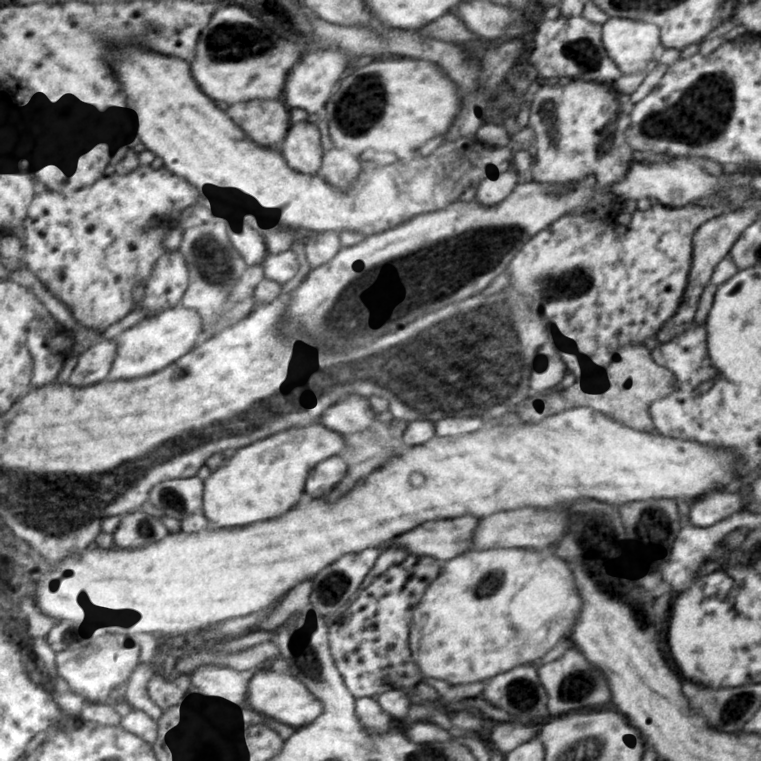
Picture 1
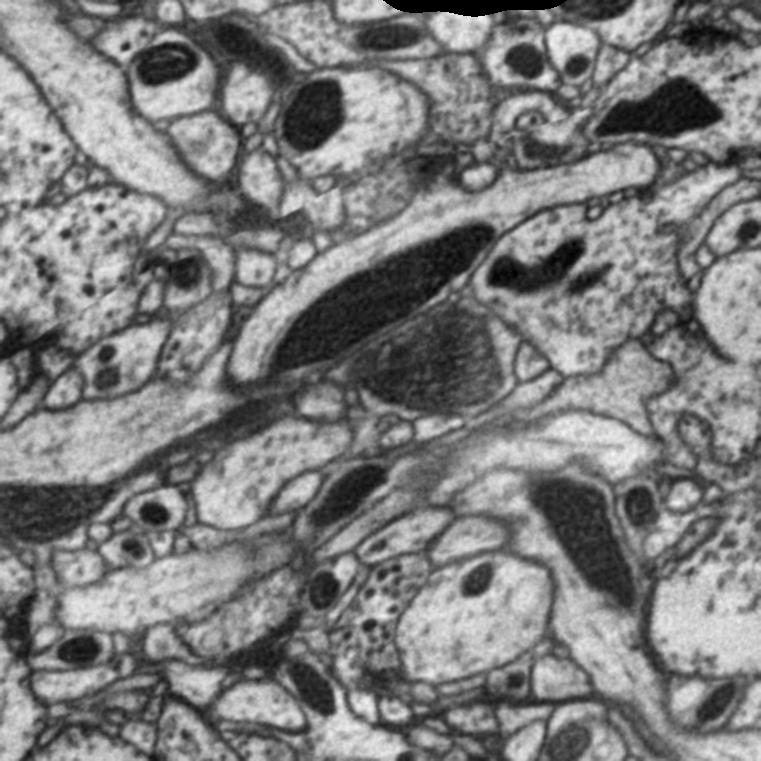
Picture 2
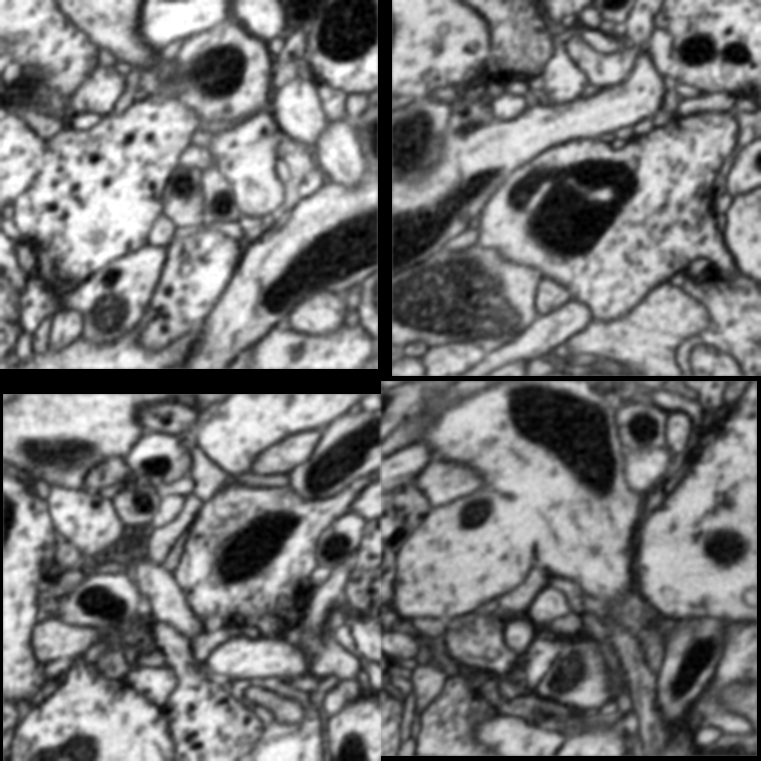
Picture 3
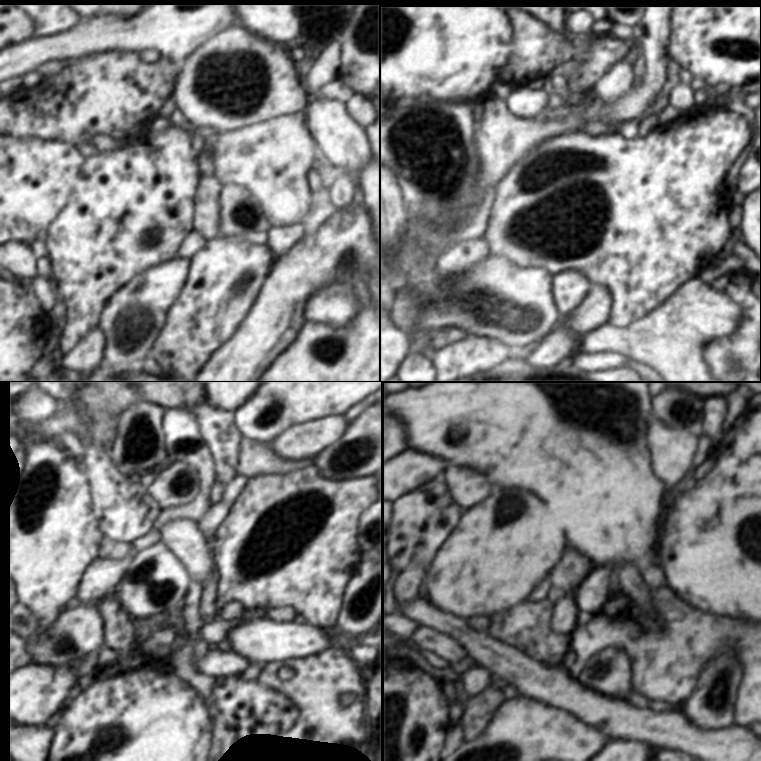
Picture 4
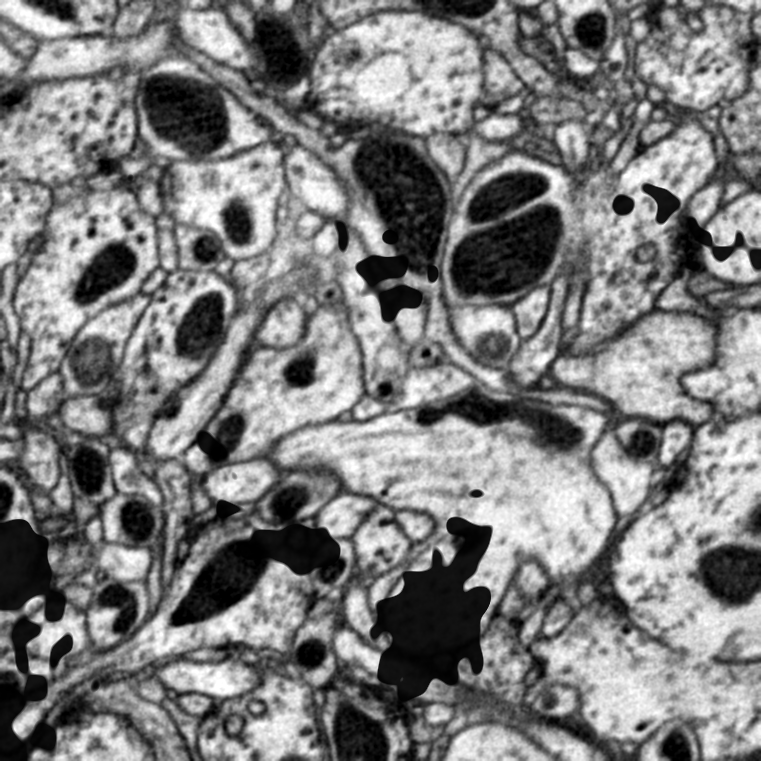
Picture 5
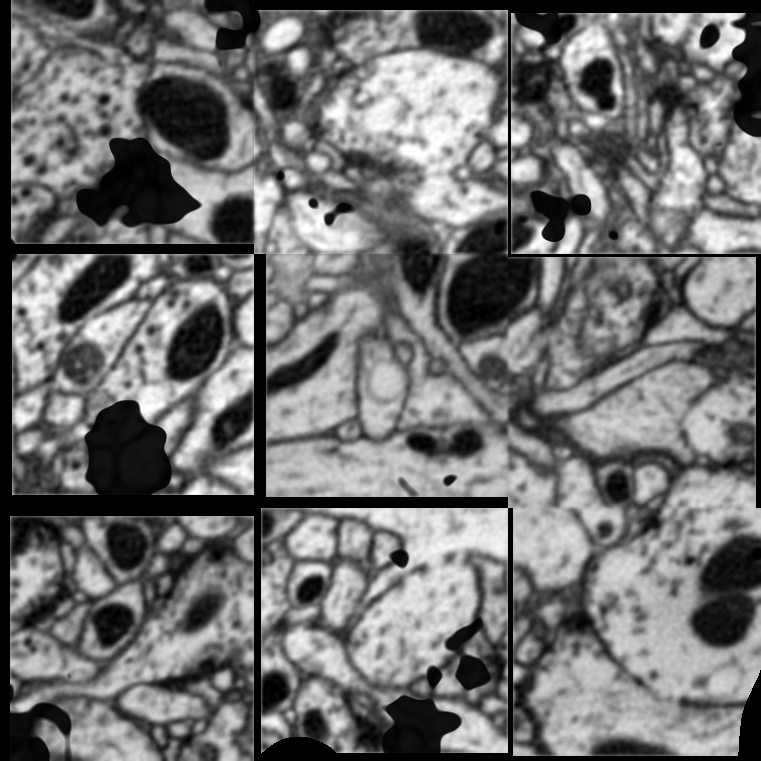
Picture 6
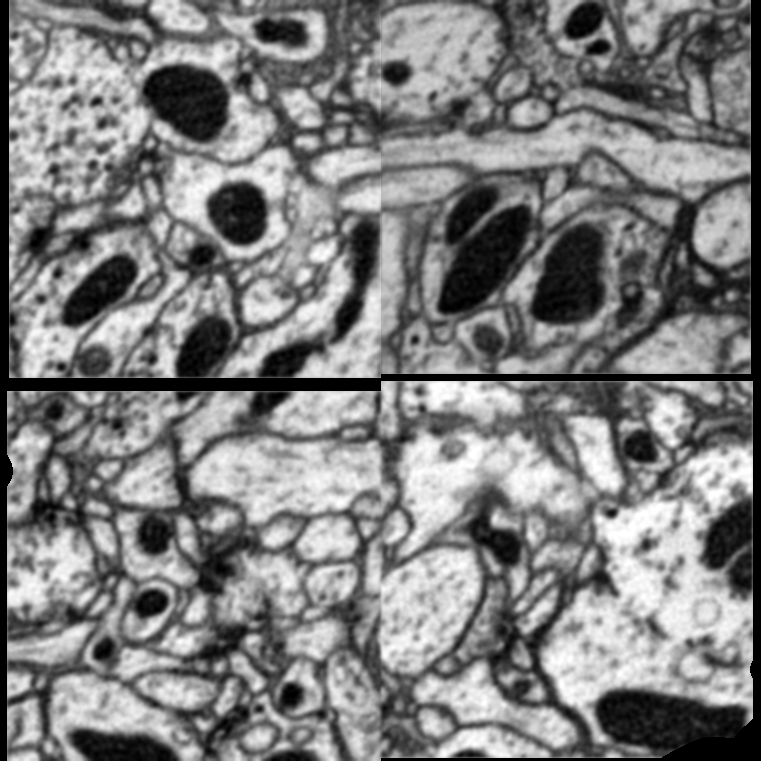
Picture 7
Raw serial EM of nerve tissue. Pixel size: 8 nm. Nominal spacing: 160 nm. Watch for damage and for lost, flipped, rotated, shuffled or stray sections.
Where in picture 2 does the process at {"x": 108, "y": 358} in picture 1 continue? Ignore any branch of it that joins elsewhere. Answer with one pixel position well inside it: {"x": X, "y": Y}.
{"x": 67, "y": 391}

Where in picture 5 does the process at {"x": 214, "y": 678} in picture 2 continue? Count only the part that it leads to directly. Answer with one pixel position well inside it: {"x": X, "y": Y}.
{"x": 128, "y": 564}

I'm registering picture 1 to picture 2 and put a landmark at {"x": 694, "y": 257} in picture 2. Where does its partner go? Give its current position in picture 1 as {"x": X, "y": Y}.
{"x": 719, "y": 270}

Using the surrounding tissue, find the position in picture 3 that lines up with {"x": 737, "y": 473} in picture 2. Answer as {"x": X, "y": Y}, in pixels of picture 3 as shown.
{"x": 740, "y": 407}

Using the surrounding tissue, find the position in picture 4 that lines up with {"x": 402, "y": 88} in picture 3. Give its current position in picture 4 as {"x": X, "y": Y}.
{"x": 413, "y": 87}

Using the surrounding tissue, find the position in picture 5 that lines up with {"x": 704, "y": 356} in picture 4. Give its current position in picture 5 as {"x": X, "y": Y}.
{"x": 666, "y": 382}

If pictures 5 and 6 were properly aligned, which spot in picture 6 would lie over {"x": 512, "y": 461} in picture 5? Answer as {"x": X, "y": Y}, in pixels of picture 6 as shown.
{"x": 502, "y": 483}

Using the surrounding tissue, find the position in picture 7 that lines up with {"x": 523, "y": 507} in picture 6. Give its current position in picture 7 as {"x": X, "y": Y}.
{"x": 543, "y": 465}

